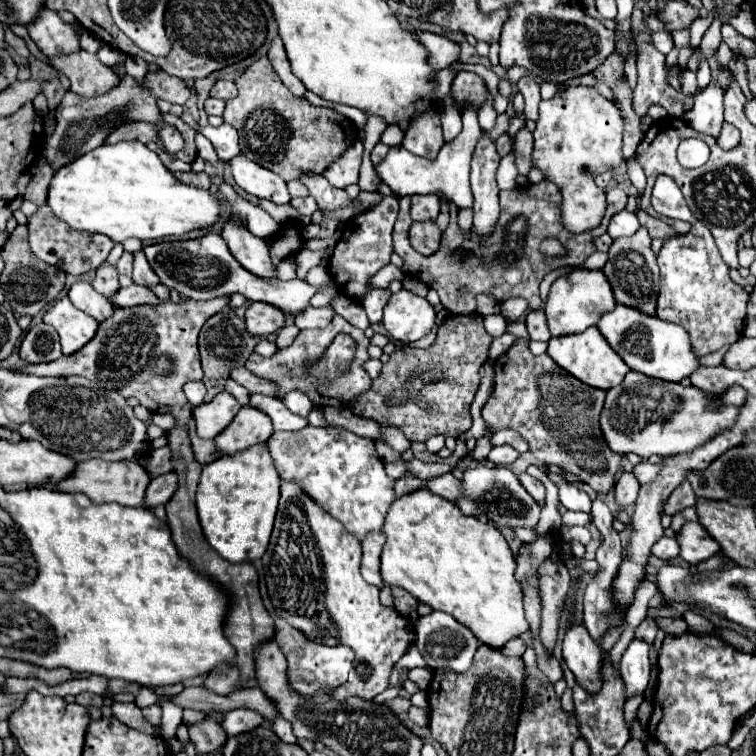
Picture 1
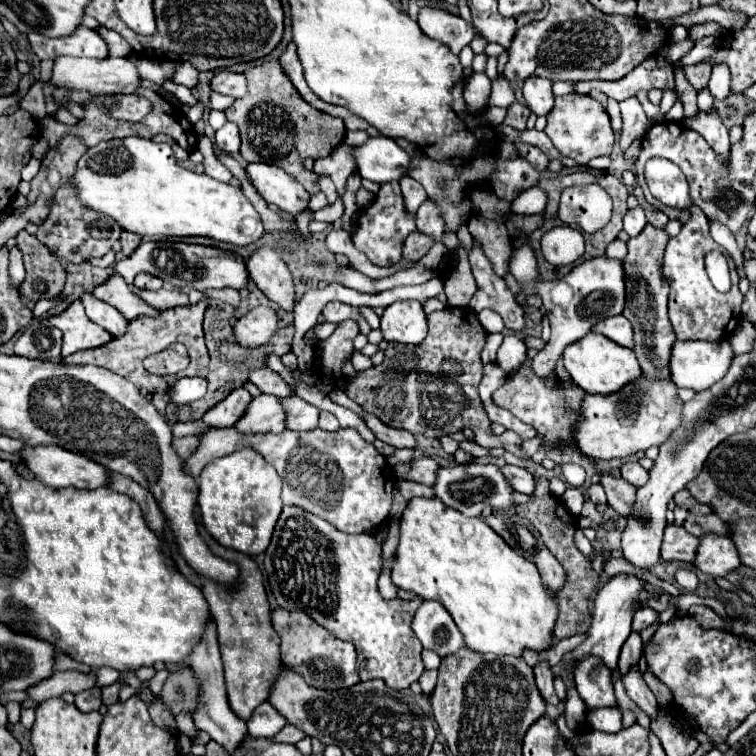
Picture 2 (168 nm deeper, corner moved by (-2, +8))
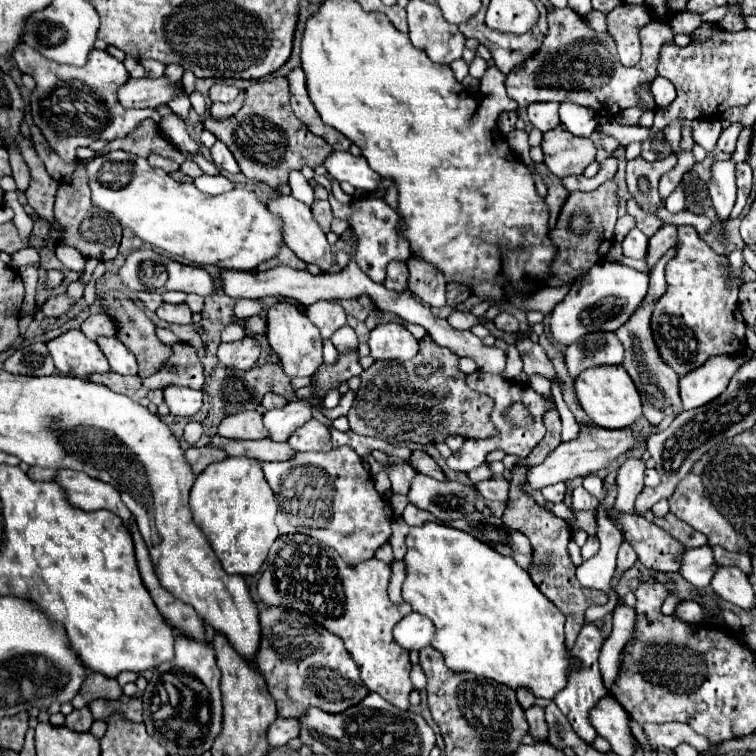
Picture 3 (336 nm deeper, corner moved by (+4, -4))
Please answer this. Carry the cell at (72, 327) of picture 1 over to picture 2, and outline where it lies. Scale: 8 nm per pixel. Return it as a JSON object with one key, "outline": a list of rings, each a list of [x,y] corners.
{"outline":[[[80,300],[72,302],[66,312],[52,316],[50,322],[56,328],[60,328],[64,334],[62,356],[70,356],[74,352],[88,350],[88,348],[98,348],[98,346],[108,344],[108,340],[112,340],[112,336],[104,328],[100,328],[92,320],[88,320]]]}

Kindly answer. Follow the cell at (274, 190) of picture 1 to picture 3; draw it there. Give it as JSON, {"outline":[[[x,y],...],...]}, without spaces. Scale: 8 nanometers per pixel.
{"outline":[[[274,192],[268,196],[266,200],[266,208],[278,216],[282,220],[282,236],[284,236],[284,242],[304,260],[304,262],[312,262],[316,266],[320,266],[322,272],[328,272],[332,262],[334,262],[334,250],[332,246],[328,244],[324,232],[318,228],[314,216],[312,216],[312,210],[310,206],[306,206],[304,202],[296,200],[294,196],[286,196],[286,194],[280,194],[280,192]]]}

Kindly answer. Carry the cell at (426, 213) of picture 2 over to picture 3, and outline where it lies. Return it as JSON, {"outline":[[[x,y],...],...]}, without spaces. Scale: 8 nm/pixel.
{"outline":[[[410,254],[408,270],[410,270],[408,290],[420,302],[438,308],[446,304],[446,280],[444,274],[434,264],[428,264],[424,258]]]}

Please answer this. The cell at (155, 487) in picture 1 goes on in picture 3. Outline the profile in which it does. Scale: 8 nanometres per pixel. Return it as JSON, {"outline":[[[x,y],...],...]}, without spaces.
{"outline":[[[350,446],[332,448],[330,452],[296,452],[292,458],[282,462],[258,460],[258,464],[264,470],[266,482],[270,484],[278,502],[276,524],[280,534],[300,532],[306,536],[316,536],[324,544],[332,546],[342,556],[342,560],[346,560],[346,564],[358,564],[362,560],[374,558],[376,548],[390,540],[392,506],[376,492],[370,472],[364,468],[360,456]]]}

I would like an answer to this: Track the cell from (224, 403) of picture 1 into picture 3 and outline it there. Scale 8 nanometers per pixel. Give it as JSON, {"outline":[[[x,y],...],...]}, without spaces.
{"outline":[[[250,410],[226,416],[218,426],[218,436],[256,440],[256,438],[266,438],[266,430],[262,426],[262,416],[256,410]]]}

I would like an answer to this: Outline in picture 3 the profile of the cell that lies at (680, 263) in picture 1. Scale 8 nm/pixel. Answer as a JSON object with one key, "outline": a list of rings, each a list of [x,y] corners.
{"outline":[[[678,226],[676,256],[666,264],[666,294],[652,316],[652,332],[662,358],[684,376],[716,354],[742,354],[746,322],[738,310],[736,274],[726,256],[718,256],[692,226]]]}

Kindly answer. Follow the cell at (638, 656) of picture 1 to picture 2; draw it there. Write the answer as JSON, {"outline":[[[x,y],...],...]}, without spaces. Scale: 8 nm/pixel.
{"outline":[[[634,666],[622,680],[624,680],[628,696],[636,702],[636,706],[642,712],[646,712],[646,716],[650,720],[656,720],[656,716],[658,716],[658,702],[656,702],[654,694],[650,692],[650,688],[646,686],[642,674],[638,672],[638,666]]]}

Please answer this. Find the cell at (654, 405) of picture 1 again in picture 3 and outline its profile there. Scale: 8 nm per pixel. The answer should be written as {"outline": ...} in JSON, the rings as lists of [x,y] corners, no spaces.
{"outline":[[[582,424],[578,438],[570,440],[570,442],[562,442],[540,466],[528,468],[528,484],[536,490],[548,486],[548,484],[556,484],[556,482],[566,482],[572,480],[576,476],[588,476],[594,474],[598,470],[606,470],[618,456],[636,450],[640,446],[644,446],[648,440],[648,436],[640,434],[634,436],[632,428],[622,428],[622,430],[608,430],[602,426],[594,426],[594,424]]]}

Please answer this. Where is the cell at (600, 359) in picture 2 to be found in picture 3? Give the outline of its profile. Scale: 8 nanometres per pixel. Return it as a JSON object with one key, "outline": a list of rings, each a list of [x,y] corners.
{"outline":[[[594,366],[582,370],[574,378],[574,392],[588,418],[602,428],[628,428],[638,420],[638,416],[642,416],[638,390],[624,366]]]}

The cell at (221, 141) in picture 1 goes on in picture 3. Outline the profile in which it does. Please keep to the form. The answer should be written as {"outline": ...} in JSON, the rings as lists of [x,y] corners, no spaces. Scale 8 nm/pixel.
{"outline":[[[218,140],[218,142],[210,148],[210,152],[212,152],[214,164],[216,164],[220,170],[224,170],[224,172],[228,172],[228,174],[238,174],[238,172],[240,172],[238,164],[236,164],[236,160],[234,160],[234,156],[232,156],[232,152],[228,150],[228,146],[226,146],[224,142]]]}

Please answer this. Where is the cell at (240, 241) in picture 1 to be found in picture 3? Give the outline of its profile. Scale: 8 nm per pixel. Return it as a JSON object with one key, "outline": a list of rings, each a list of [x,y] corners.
{"outline":[[[276,300],[266,308],[266,320],[268,320],[268,342],[282,360],[286,376],[290,378],[312,376],[322,364],[322,338],[318,328],[294,304],[286,304],[282,300]]]}

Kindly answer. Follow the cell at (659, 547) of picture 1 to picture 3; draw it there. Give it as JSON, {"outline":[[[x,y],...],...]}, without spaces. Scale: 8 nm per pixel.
{"outline":[[[710,546],[700,548],[684,548],[680,558],[680,574],[694,584],[696,588],[704,588],[710,584],[710,578],[716,572],[714,556],[710,552]]]}

